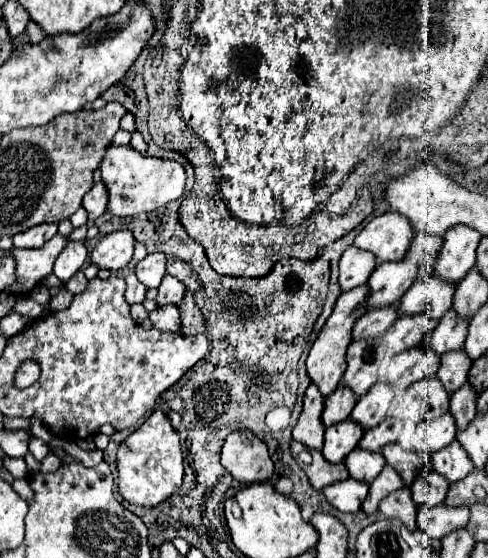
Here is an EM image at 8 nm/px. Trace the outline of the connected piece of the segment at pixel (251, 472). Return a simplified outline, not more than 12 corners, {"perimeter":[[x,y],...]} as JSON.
{"perimeter":[[251,430],[227,436],[221,464],[243,486],[275,470],[267,444]]}

